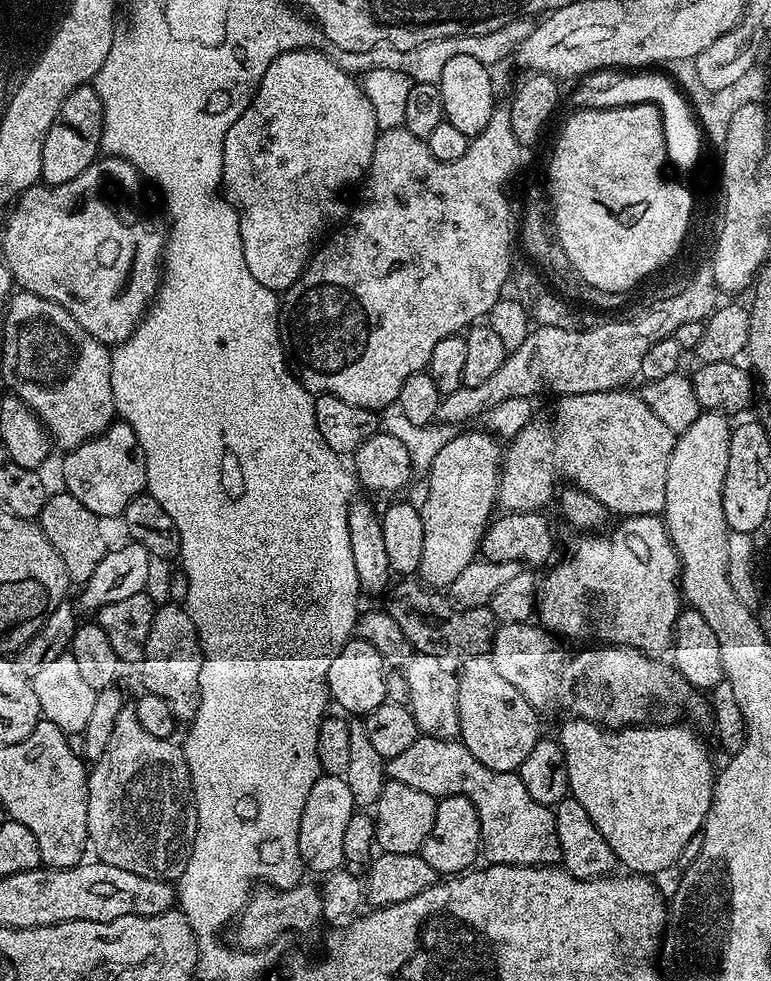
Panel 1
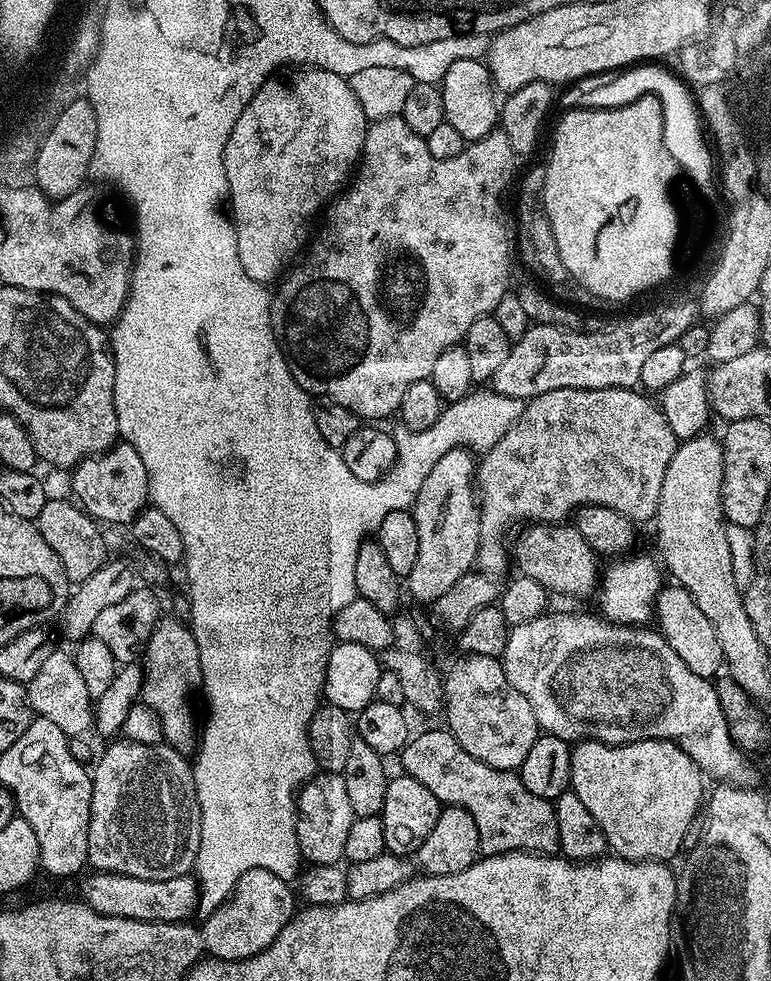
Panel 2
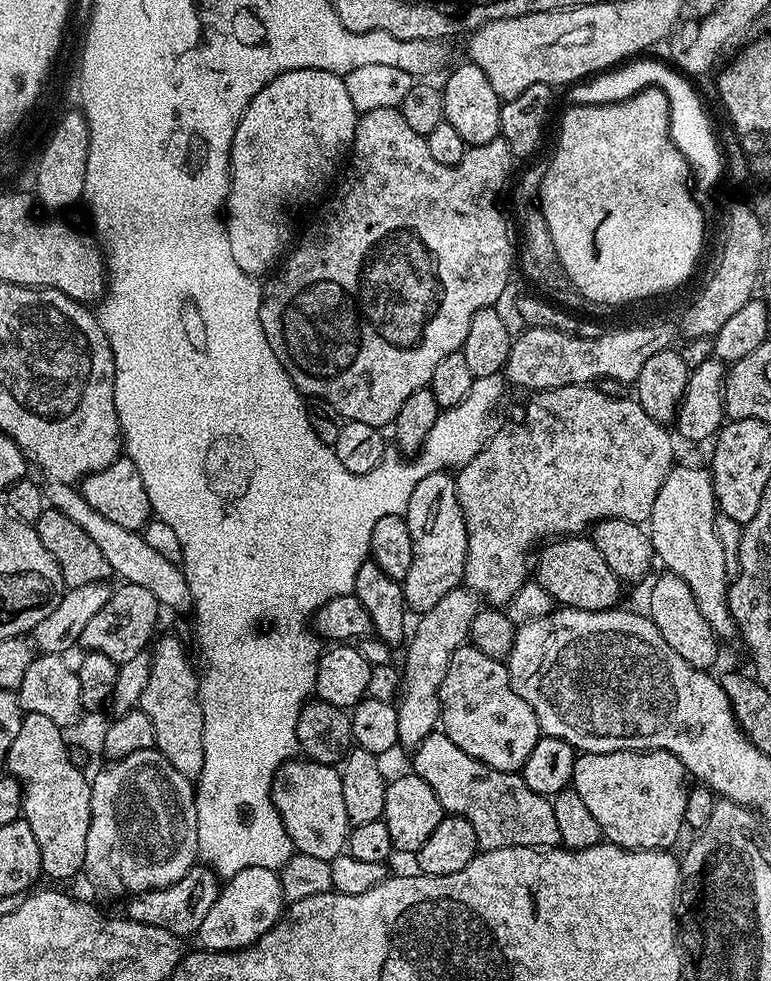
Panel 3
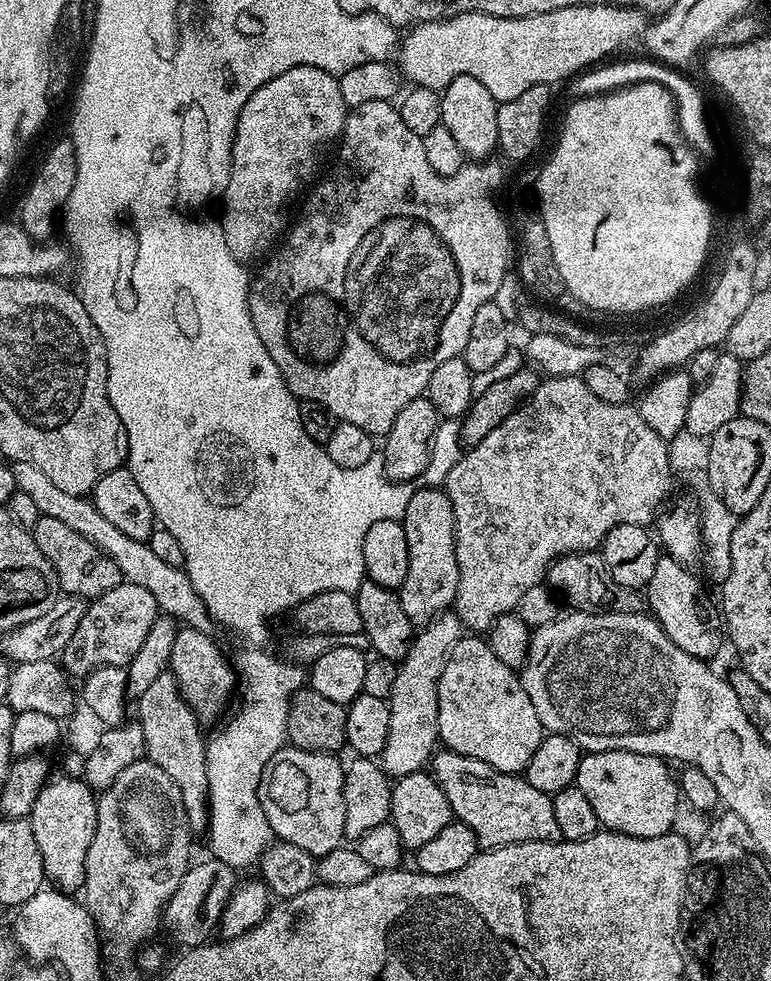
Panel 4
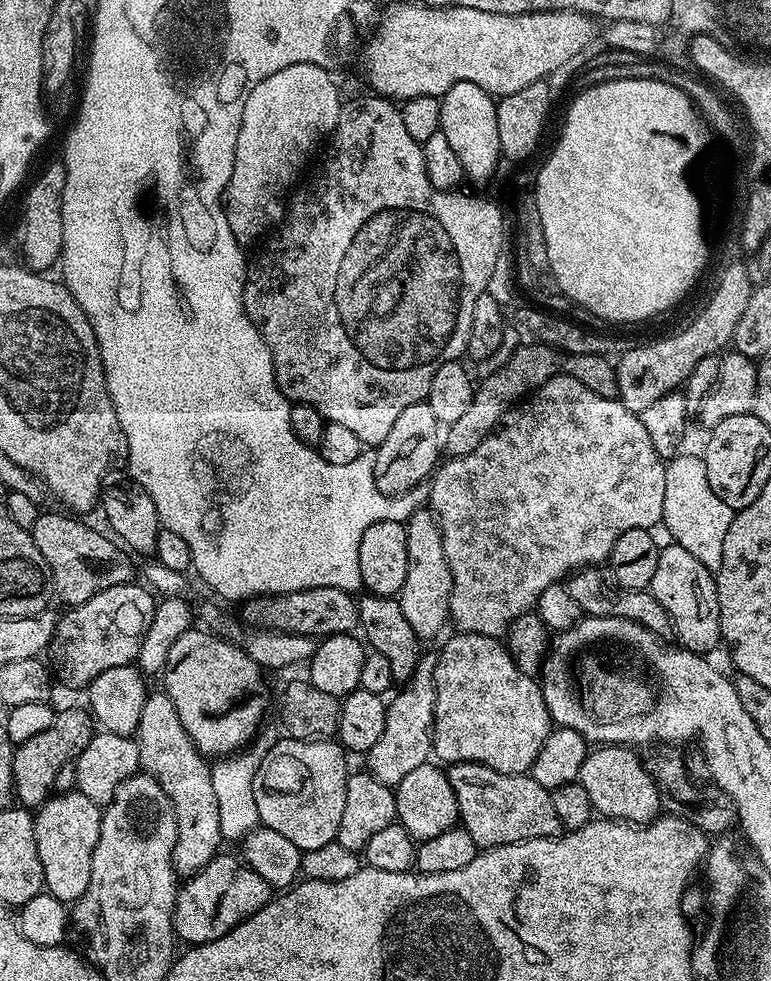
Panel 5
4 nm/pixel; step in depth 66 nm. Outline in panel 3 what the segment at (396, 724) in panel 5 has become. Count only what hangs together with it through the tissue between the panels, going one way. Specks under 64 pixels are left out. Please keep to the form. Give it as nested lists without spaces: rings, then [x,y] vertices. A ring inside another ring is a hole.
[[[467,586],[450,590],[434,607],[419,617],[416,629],[411,629],[407,641],[408,653],[402,663],[399,700],[396,704],[398,714],[398,738],[403,747],[415,750],[431,732],[437,731],[440,723],[440,687],[442,678],[446,678],[446,666],[454,650],[469,643],[472,623],[482,601]]]

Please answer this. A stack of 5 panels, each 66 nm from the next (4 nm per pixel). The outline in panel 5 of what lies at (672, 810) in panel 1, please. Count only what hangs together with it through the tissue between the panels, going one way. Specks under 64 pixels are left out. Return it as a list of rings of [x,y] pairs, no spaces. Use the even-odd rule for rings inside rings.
[[[596,746],[589,751],[586,762],[582,762],[582,770],[580,771],[579,784],[586,790],[586,794],[590,794],[590,802],[593,809],[601,817],[627,822],[637,826],[652,823],[661,815],[660,803],[662,797],[658,786],[654,782],[654,778],[648,772],[645,761],[639,760],[635,756],[633,749],[628,746]]]

